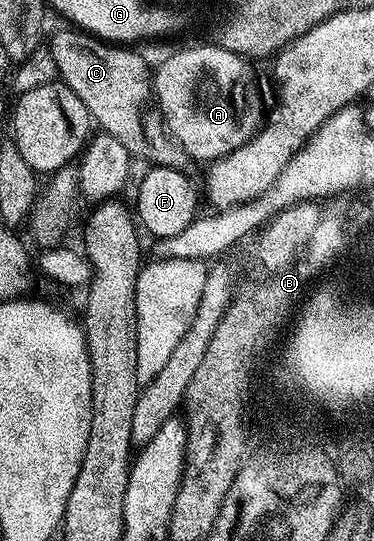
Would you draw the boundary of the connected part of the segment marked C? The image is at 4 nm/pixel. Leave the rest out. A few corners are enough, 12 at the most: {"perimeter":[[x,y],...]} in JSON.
{"perimeter":[[67,27],[59,80],[133,157],[191,174],[150,65]]}

